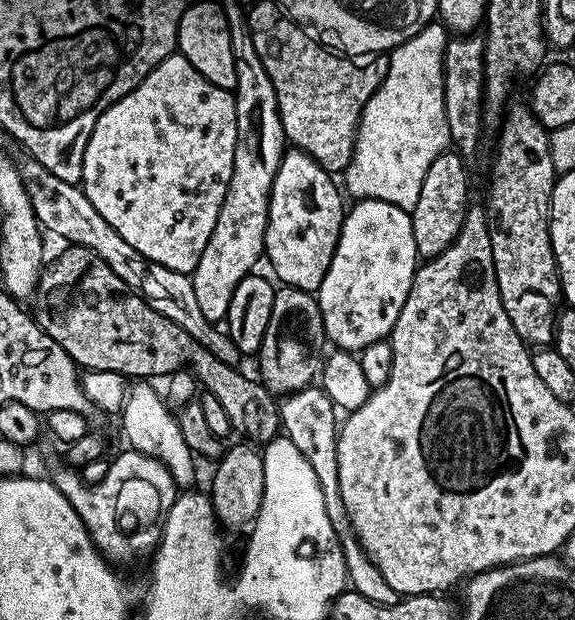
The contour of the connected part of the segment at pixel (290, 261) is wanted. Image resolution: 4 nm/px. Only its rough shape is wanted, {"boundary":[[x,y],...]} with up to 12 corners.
{"boundary":[[303,150],[273,176],[263,245],[282,285],[315,292],[345,213]]}

